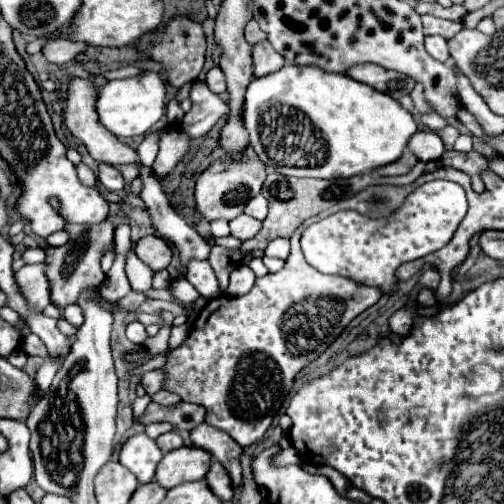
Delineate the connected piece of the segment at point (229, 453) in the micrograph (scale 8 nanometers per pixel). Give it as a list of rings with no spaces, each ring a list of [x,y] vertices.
[[[202,422],[198,424],[192,432],[190,432],[190,440],[194,446],[208,450],[218,462],[222,462],[222,466],[226,466],[234,486],[240,484],[242,478],[242,464],[240,464],[240,456],[242,456],[242,448],[238,446],[238,442],[234,442],[226,432]]]

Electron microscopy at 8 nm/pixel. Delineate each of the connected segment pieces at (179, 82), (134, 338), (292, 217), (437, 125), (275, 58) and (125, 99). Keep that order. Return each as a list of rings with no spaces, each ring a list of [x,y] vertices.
[[[174,18],[162,34],[152,34],[152,36],[140,38],[136,42],[136,48],[150,52],[154,60],[162,62],[166,72],[168,72],[168,82],[176,88],[182,88],[186,82],[196,80],[202,66],[204,66],[206,36],[204,36],[202,26],[198,22],[192,22],[188,18]]]
[[[138,320],[128,324],[128,328],[126,328],[126,336],[128,336],[128,340],[130,340],[130,342],[134,342],[134,344],[138,344],[138,346],[142,346],[142,344],[144,344],[144,340],[148,338],[144,324],[140,324]]]
[[[272,172],[268,174],[268,178],[264,180],[264,186],[262,186],[262,194],[264,198],[268,200],[270,204],[270,210],[268,210],[268,216],[264,220],[264,226],[262,230],[242,242],[240,246],[240,252],[246,254],[246,252],[252,252],[254,248],[260,248],[264,250],[272,240],[276,238],[290,238],[292,232],[308,218],[320,214],[322,210],[328,210],[330,206],[334,206],[338,200],[344,200],[344,198],[350,198],[354,194],[358,194],[358,176],[352,176],[352,178],[340,178],[340,180],[316,180],[316,178],[286,178],[278,172]]]
[[[432,112],[432,114],[422,114],[420,120],[422,120],[422,124],[426,124],[430,130],[442,130],[442,128],[448,124],[444,118],[438,118],[436,112]]]
[[[268,40],[256,44],[252,48],[252,58],[254,58],[254,76],[266,76],[270,72],[276,72],[284,66],[282,54],[278,54]]]
[[[144,70],[138,76],[110,80],[98,92],[100,122],[118,138],[146,134],[164,116],[164,112],[166,112],[166,80],[160,78],[158,72]]]

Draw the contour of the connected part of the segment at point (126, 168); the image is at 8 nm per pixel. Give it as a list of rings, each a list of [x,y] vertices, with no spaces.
[[[116,164],[114,168],[118,168],[118,170],[122,172],[122,176],[124,176],[124,180],[126,180],[126,190],[124,190],[124,192],[128,192],[130,182],[138,176],[138,168],[136,168],[134,164]]]

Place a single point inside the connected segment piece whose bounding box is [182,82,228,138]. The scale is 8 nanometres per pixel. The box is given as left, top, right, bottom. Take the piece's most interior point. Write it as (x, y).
(207, 108)

